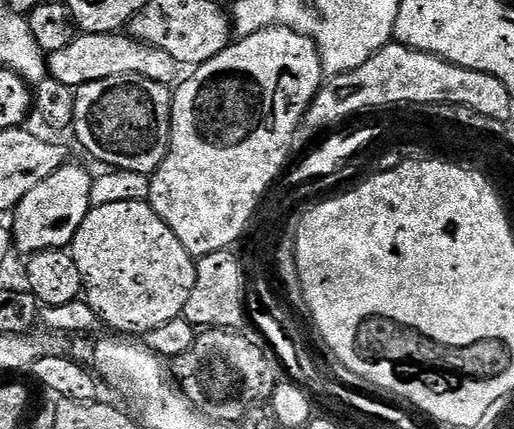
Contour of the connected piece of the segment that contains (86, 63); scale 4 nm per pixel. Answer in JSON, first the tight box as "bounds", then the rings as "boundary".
{"bounds":[46,32,182,90],"boundary":[[[86,32],[77,35],[70,46],[57,52],[47,53],[46,72],[49,77],[73,90],[81,88],[86,82],[102,82],[102,78],[122,78],[122,74],[138,74],[142,78],[150,78],[159,84],[172,86],[181,79],[182,65],[165,50],[135,40],[127,34]]]}

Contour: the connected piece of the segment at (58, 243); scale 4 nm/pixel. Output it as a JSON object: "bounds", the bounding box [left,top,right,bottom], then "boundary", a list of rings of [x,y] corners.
{"bounds":[10,162,93,254],"boundary":[[[69,162],[54,170],[54,174],[50,174],[46,182],[38,182],[11,213],[10,229],[15,251],[35,254],[67,249],[93,204],[92,176],[82,165]]]}

